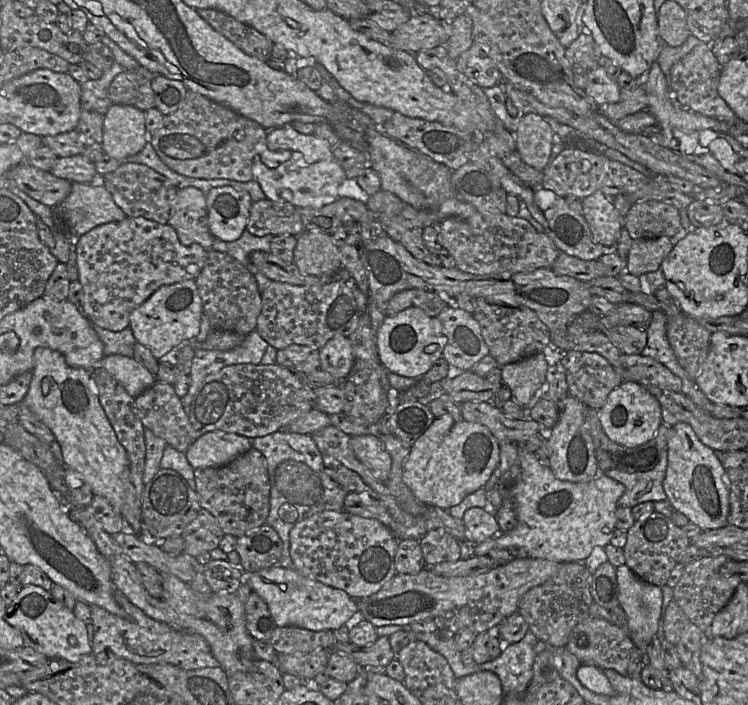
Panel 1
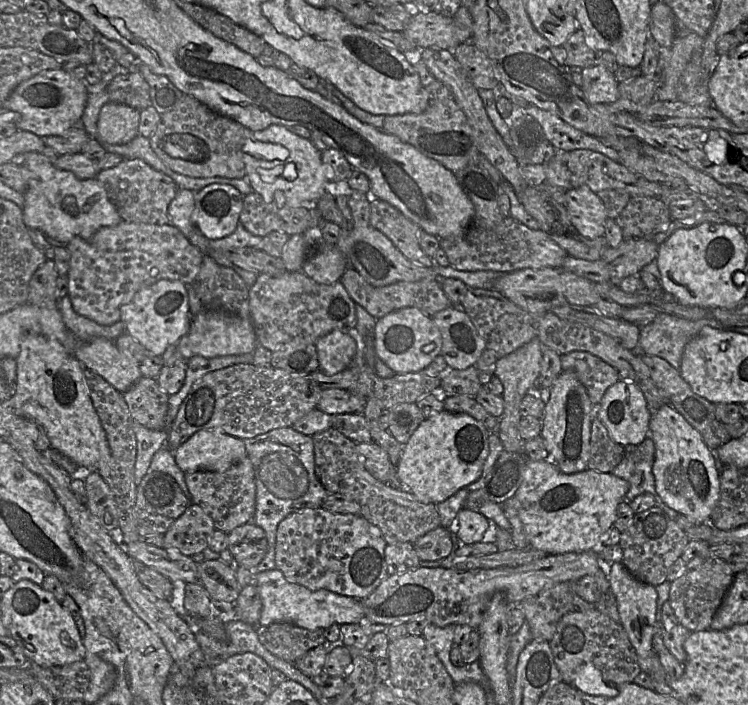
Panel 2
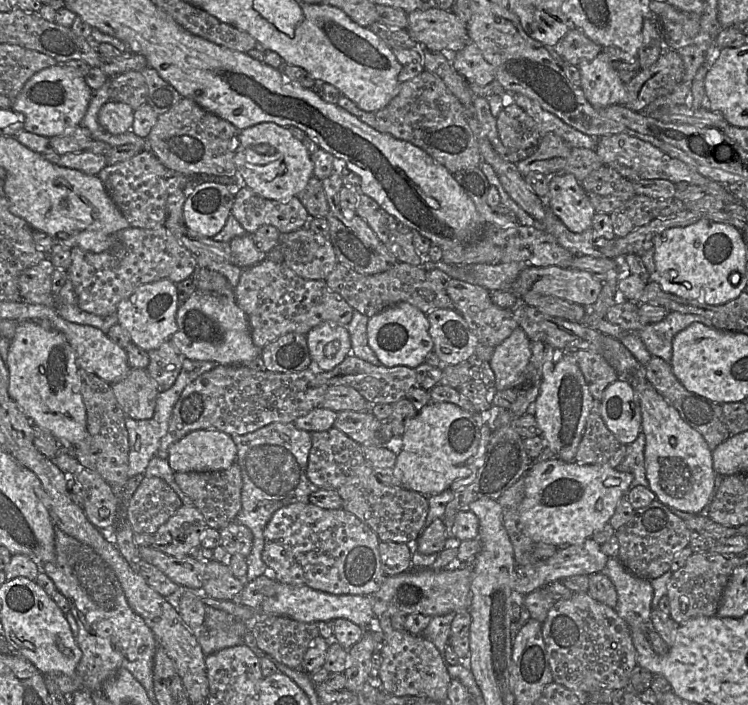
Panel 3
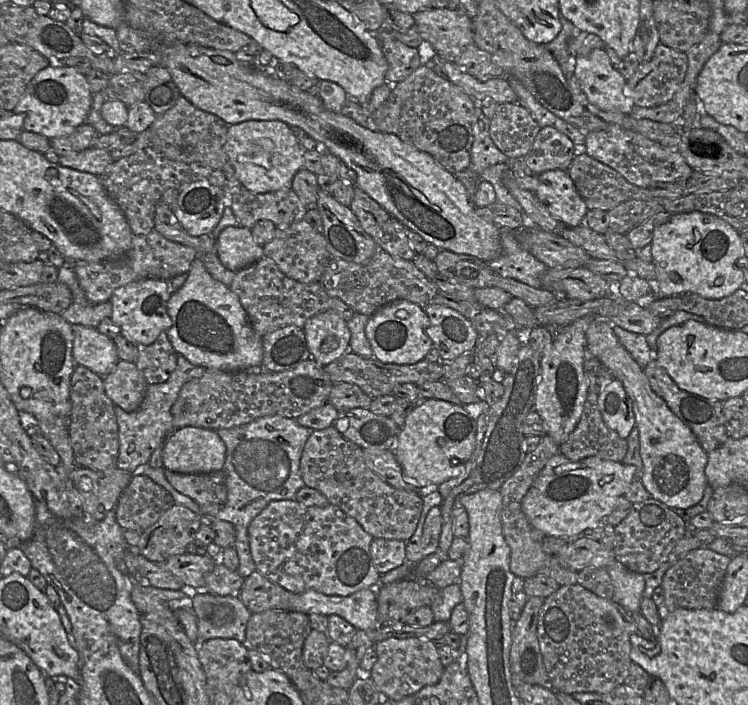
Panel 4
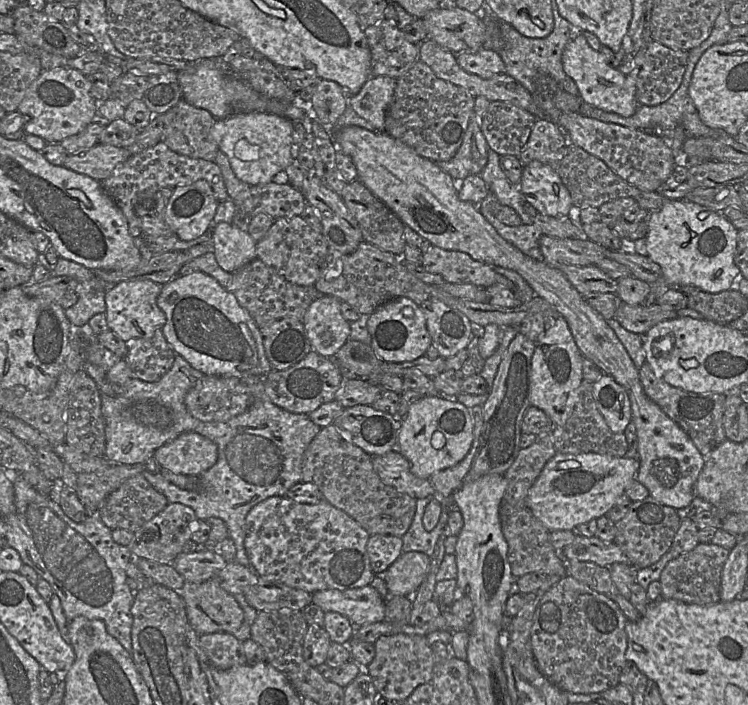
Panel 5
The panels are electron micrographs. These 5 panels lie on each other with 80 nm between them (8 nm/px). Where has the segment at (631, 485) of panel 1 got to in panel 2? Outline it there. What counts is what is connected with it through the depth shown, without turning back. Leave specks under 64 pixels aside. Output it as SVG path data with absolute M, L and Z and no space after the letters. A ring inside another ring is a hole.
M649 432L640 444L636 445L633 450L625 454L621 462L611 472L613 475L624 479L629 483L629 489L623 499L627 502L632 501L636 496L643 493L656 494L655 480L652 472L654 460L653 441L649 440L648 437L650 437Z

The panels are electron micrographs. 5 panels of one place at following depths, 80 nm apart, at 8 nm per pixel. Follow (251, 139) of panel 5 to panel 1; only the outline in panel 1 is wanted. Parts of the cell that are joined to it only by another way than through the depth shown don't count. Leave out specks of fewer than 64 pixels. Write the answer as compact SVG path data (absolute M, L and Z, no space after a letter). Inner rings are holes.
M284 125L267 131L266 145L268 150L291 151L291 157L276 167L264 164L261 153L255 155L252 165L253 179L261 186L266 199L296 208L321 208L340 198L338 189L346 175L327 140L314 134L301 134L291 125Z

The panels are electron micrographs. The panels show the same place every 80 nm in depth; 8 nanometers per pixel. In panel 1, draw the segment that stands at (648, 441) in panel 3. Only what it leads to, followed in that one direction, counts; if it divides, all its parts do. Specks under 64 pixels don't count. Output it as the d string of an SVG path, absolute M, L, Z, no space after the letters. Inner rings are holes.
M679 422L671 427L663 489L673 509L681 512L702 530L728 525L729 487L723 465L714 450L699 440L688 423Z

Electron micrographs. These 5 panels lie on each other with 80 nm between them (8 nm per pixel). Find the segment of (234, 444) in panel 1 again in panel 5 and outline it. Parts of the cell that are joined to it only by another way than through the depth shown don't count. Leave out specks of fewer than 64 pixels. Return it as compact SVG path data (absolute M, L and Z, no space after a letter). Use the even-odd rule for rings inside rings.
M187 432L155 450L153 456L173 473L200 475L216 463L218 448L209 438Z

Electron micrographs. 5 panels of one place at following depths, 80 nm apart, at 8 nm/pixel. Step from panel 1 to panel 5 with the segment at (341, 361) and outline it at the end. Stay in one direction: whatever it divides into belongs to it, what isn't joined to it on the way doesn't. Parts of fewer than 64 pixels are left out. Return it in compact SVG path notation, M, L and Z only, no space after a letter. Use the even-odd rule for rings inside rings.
M321 295L302 319L311 349L330 359L350 338L350 323L342 316L340 302L333 296Z

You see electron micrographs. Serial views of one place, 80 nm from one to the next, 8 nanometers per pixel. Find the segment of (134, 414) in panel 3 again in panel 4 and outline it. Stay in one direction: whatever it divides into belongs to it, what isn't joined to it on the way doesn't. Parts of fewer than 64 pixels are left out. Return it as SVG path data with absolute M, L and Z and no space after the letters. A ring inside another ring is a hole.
M119 360L115 369L102 378L105 392L115 405L127 412L139 408L149 384L134 363Z

